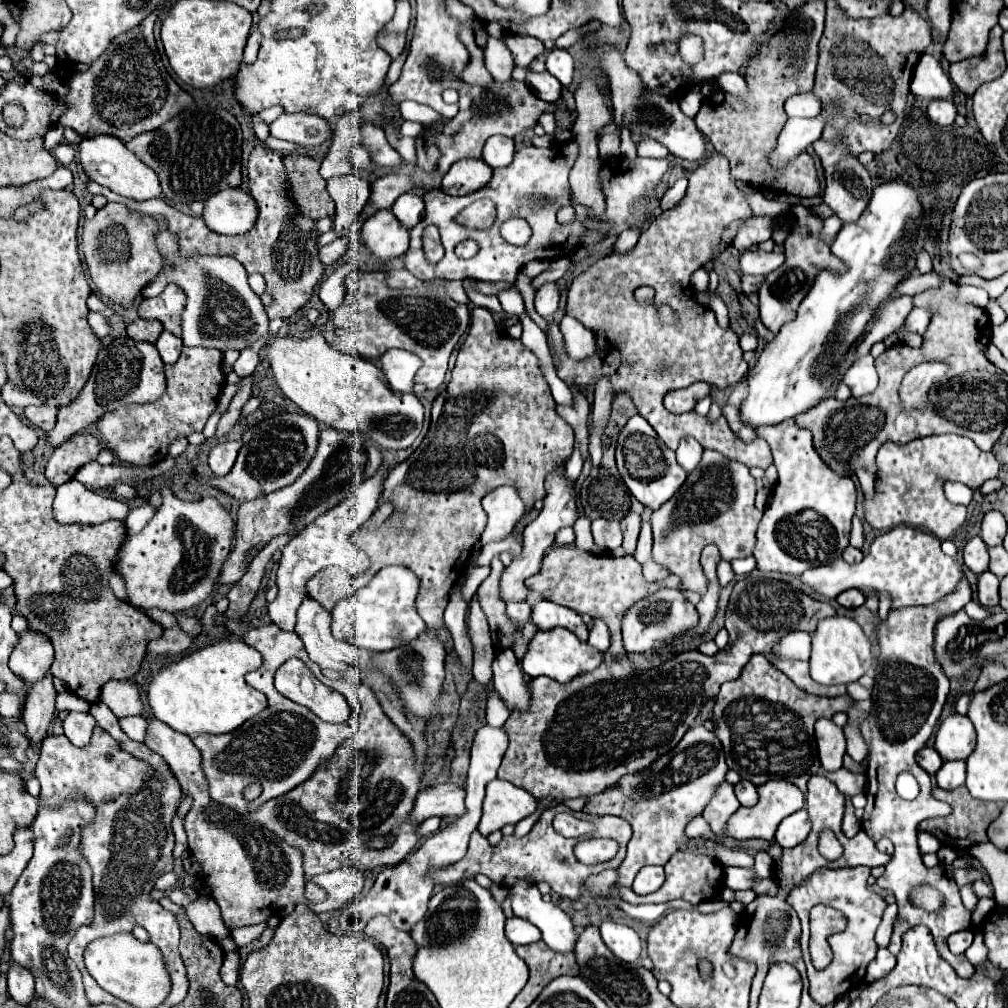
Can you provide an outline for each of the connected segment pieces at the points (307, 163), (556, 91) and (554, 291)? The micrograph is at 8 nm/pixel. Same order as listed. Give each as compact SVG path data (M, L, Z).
M294 153L286 155L284 163L292 185L290 197L296 201L298 209L314 221L334 215L334 201L326 191L326 181L318 173L320 159Z
M528 71L526 85L528 85L528 87L536 93L536 97L542 99L542 101L556 103L556 101L560 99L562 85L560 85L550 73L532 73L532 71Z
M556 283L542 285L536 291L536 311L538 311L538 315L542 315L544 319L550 319L558 309L558 301L560 301L560 291L558 291Z

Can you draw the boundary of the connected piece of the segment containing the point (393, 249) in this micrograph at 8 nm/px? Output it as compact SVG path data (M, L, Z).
M382 209L378 213L374 213L362 227L362 245L366 249L366 253L378 261L378 263L388 263L400 255L404 255L408 251L408 231L406 227L402 227L396 217L392 215L390 209Z

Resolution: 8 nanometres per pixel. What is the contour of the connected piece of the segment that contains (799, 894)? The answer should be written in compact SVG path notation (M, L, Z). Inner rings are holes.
M848 867L848 869L818 869L816 873L812 873L802 885L794 887L788 895L788 903L794 907L794 911L798 913L800 921L802 921L802 937L800 937L800 945L802 945L802 957L804 963L808 967L808 979L810 979L810 997L818 1003L818 1005L828 1005L834 1003L840 995L844 995L846 991L850 991L856 983L858 977L862 981L864 971L868 967L868 963L876 957L878 945L874 941L874 933L876 927L882 921L882 913L886 909L886 903L880 895L870 893L868 891L868 867ZM814 905L828 905L838 909L846 919L848 925L842 933L832 935L832 951L834 951L834 959L832 963L818 971L814 969L812 961L810 961L810 953L808 953L808 923L810 923L810 909Z

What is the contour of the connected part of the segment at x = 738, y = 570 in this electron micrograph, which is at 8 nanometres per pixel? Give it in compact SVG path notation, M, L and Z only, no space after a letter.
M746 557L746 559L734 559L730 565L736 575L748 575L756 567L756 561L754 557Z

